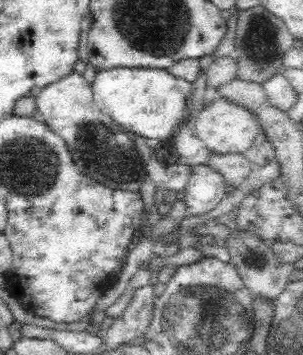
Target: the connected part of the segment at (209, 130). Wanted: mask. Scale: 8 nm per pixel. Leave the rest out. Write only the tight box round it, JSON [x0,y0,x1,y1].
[195,99,263,154]

